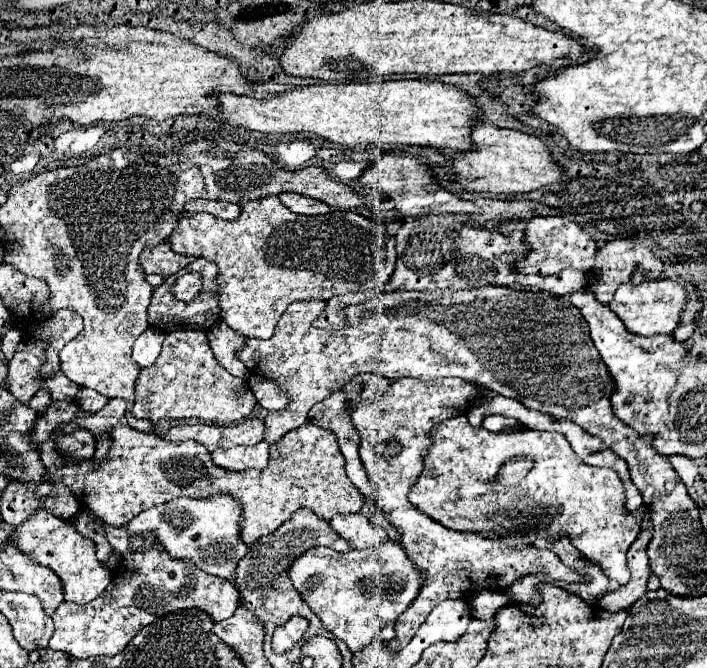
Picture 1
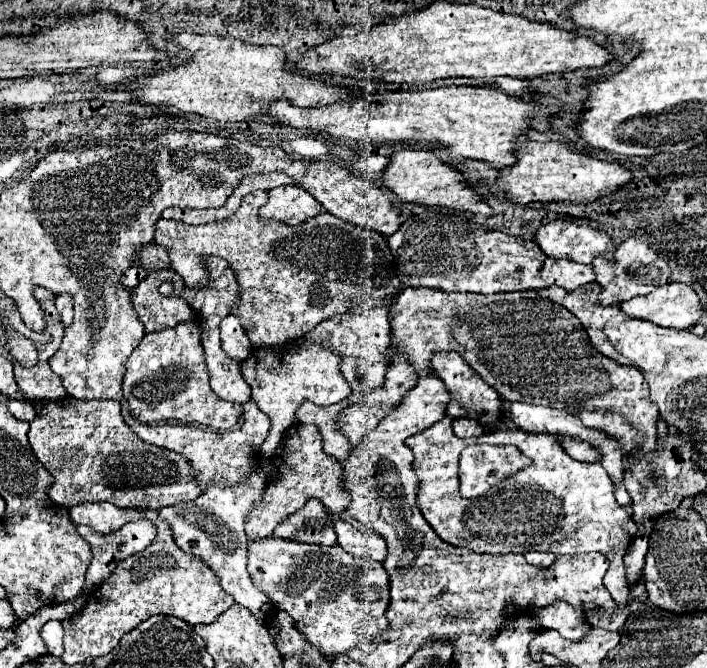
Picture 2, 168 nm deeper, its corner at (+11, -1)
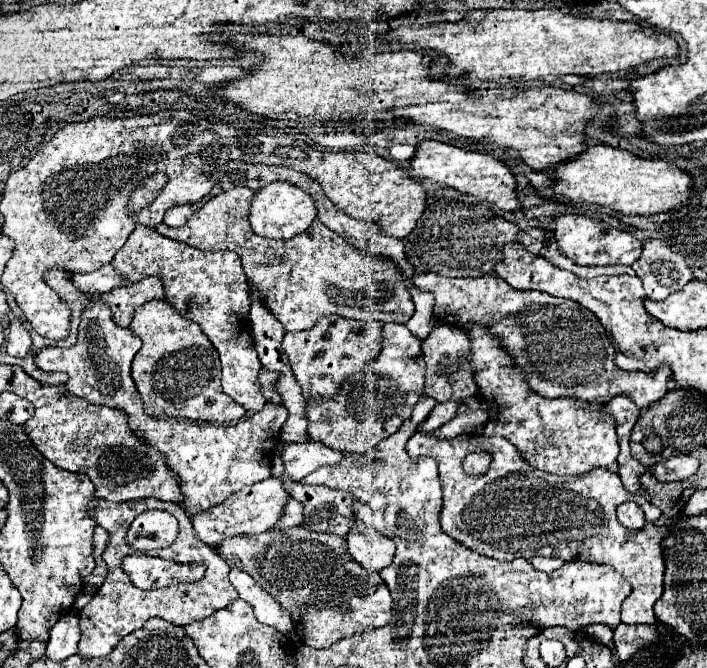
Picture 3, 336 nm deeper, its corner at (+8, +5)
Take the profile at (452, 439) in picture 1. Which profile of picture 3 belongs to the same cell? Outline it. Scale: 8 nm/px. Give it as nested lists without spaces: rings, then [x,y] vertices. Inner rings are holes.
[[[414,433],[410,441],[406,443],[407,452],[411,457],[434,457],[438,463],[438,477],[444,491],[444,507],[440,513],[442,531],[456,539],[460,545],[478,551],[480,555],[494,557],[498,561],[514,561],[518,557],[532,559],[532,557],[558,557],[562,561],[582,561],[582,563],[602,563],[610,565],[614,571],[618,571],[630,585],[632,593],[622,603],[622,623],[626,625],[638,625],[638,623],[656,623],[654,617],[654,603],[660,599],[664,591],[664,549],[662,539],[670,535],[670,527],[656,527],[654,523],[646,523],[644,529],[634,531],[618,523],[616,509],[624,501],[638,503],[644,513],[648,509],[648,501],[640,493],[630,493],[624,489],[620,477],[610,471],[592,471],[592,475],[584,477],[560,477],[560,475],[548,475],[544,471],[536,471],[534,467],[528,467],[524,459],[520,459],[520,453],[508,439],[500,437],[484,437],[484,435],[464,435],[462,439],[452,439],[448,443],[432,439],[432,435],[426,433]],[[484,451],[492,457],[490,467],[484,475],[466,475],[462,469],[462,459],[468,453]]]

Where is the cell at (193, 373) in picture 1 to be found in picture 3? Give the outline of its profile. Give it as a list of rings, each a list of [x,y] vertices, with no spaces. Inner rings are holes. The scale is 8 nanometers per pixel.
[[[148,301],[136,307],[134,317],[128,325],[142,339],[142,349],[136,353],[132,361],[132,379],[142,395],[146,413],[152,417],[178,417],[178,419],[192,419],[192,421],[214,421],[214,423],[236,423],[244,417],[246,409],[232,401],[220,385],[220,359],[218,351],[210,343],[210,339],[200,331],[200,327],[182,315],[176,315],[172,307],[164,301]]]

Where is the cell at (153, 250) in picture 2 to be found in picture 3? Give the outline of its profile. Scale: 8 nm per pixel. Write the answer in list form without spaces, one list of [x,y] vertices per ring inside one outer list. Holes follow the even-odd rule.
[[[136,225],[124,247],[116,253],[112,267],[116,267],[120,277],[124,277],[126,287],[158,275],[164,285],[164,301],[184,319],[188,315],[188,319],[204,331],[220,353],[224,393],[248,411],[260,411],[268,403],[258,383],[262,363],[254,349],[250,331],[248,281],[234,251],[198,251],[168,237],[160,237],[152,227]]]

